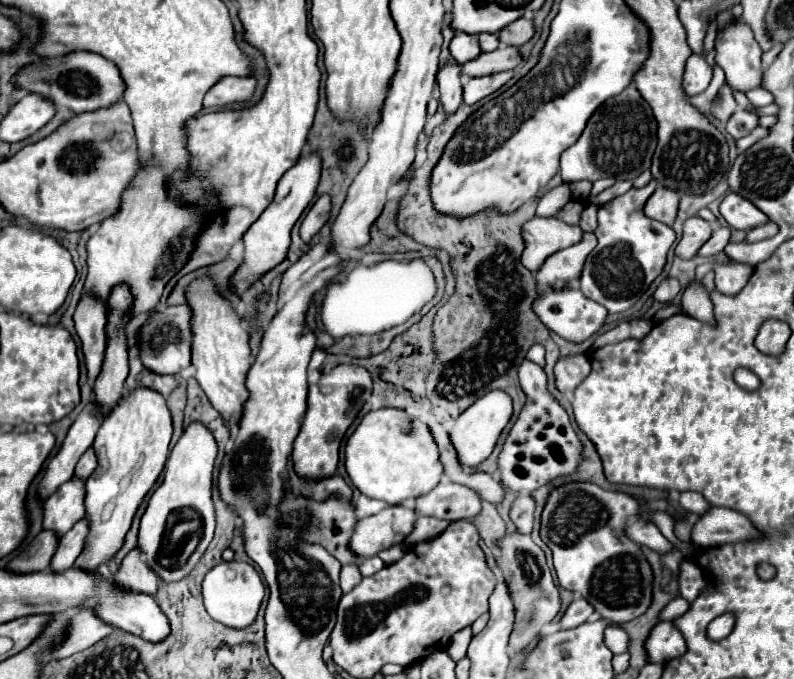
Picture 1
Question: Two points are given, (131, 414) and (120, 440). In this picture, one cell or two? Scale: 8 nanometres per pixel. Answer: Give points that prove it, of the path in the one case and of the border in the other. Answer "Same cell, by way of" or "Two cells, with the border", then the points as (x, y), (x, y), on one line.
Same cell, by way of (127, 429)

